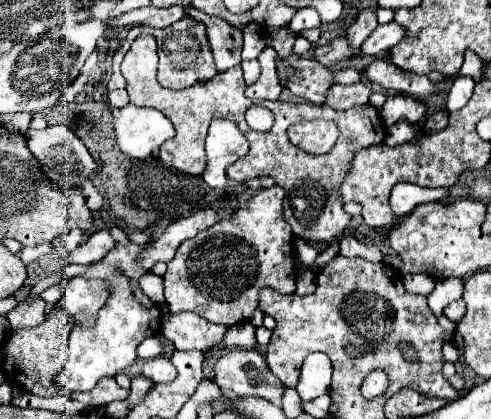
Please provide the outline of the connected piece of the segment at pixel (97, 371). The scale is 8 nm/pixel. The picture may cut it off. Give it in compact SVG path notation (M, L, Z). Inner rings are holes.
M128 240L128 242L118 242L116 248L108 252L108 258L104 258L104 260L98 262L98 264L92 264L92 266L88 268L88 272L82 274L84 278L98 278L98 280L102 280L102 282L108 286L110 296L108 296L106 304L102 306L102 310L98 312L98 322L96 322L94 328L75 326L74 330L72 330L70 344L68 344L68 354L70 354L70 356L68 356L68 364L66 364L66 368L64 368L64 370L60 372L60 376L58 376L58 384L60 384L62 388L66 388L68 392L88 392L88 390L92 390L92 388L96 386L98 380L102 380L102 378L106 378L106 376L116 376L116 374L122 372L124 368L132 366L132 364L136 362L136 358L138 358L138 356L136 356L138 344L140 344L146 336L156 334L156 330L160 328L160 310L158 310L158 306L154 306L154 302L142 292L142 288L140 288L140 284L138 284L138 280L146 274L146 272L142 272L142 266L138 264L138 256L140 256L140 252L142 252L144 248L146 248L146 246L138 246L138 244L134 244L132 240Z

